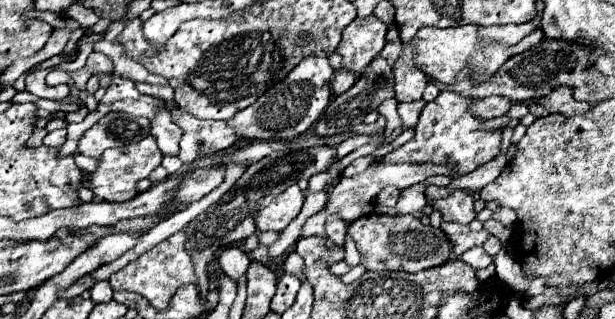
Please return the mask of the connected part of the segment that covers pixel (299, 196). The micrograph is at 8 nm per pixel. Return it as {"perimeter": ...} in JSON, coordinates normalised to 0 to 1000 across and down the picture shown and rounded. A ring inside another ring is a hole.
{"perimeter":[[[485,577],[468,583],[459,608],[452,608],[449,627],[442,627],[420,677],[416,708],[420,721],[449,721],[459,727],[488,665],[494,633],[494,608],[485,589]]]}

